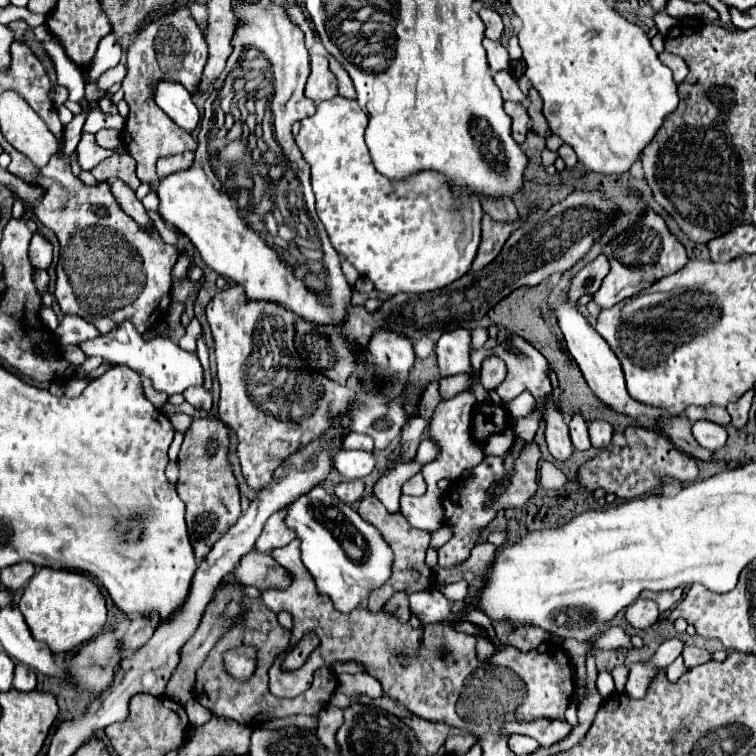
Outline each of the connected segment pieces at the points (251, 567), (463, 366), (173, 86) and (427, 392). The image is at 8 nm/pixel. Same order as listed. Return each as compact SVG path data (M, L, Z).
M251 550L245 554L235 568L235 578L245 586L255 586L259 590L277 588L283 590L293 580L289 570L277 564L271 554L257 554L257 550Z
M455 328L445 332L437 342L437 358L443 376L453 376L459 372L469 372L469 330Z
M177 82L155 84L157 106L185 132L193 132L199 124L199 110L191 100L191 94Z
M436 381L431 382L425 388L419 404L419 415L421 416L421 418L429 422L428 426L425 428L422 434L423 439L428 438L430 421L435 411L435 408L440 401L441 401L441 396L439 394L439 383Z

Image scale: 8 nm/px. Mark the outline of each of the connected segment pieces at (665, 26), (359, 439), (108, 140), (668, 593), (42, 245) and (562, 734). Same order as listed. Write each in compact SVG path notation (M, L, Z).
M665 11L659 12L654 16L656 28L662 35L667 35L669 30L679 24L679 21L669 16Z
M349 434L347 438L345 438L345 444L343 444L343 448L345 450L351 450L351 448L361 448L361 450L373 450L373 440L369 438L369 436L365 436L365 434Z
M103 128L95 134L95 138L101 148L117 148L121 142L121 132L113 130L113 128Z
M675 588L675 590L663 590L663 592L651 592L651 590L643 590L641 598L649 598L655 600L659 604L659 612L667 612L671 610L683 596L683 588Z
M35 234L31 238L31 246L29 246L29 258L31 258L31 264L35 268L49 268L51 264L51 256L53 256L53 246L39 234Z
M537 720L531 724L509 722L505 726L507 734L515 734L515 730L523 730L527 736L535 738L543 748L549 748L571 734L571 726L567 722L553 722L553 720Z

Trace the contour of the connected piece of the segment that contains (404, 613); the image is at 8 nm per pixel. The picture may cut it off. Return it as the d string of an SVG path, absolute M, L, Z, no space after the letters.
M395 594L383 608L383 612L389 616L389 618L395 618L397 622L405 624L409 618L411 618L411 610L409 610L409 600L405 594Z

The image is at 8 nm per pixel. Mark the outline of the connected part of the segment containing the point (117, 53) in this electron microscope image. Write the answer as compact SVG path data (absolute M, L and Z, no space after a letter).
M107 34L101 42L99 48L95 52L95 58L91 62L91 82L97 80L99 74L103 74L105 70L117 66L121 60L121 46L117 44L117 40L113 38L113 34Z

